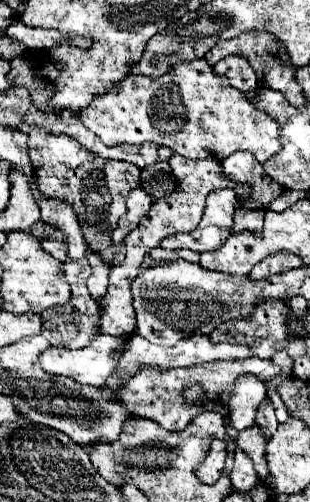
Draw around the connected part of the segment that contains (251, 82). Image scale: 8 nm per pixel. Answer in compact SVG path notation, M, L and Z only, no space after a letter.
M230 57L230 59L224 59L222 63L216 65L216 73L218 75L226 75L230 79L230 83L240 89L242 93L250 91L256 87L256 75L254 75L254 69L248 65L246 59L242 57Z

